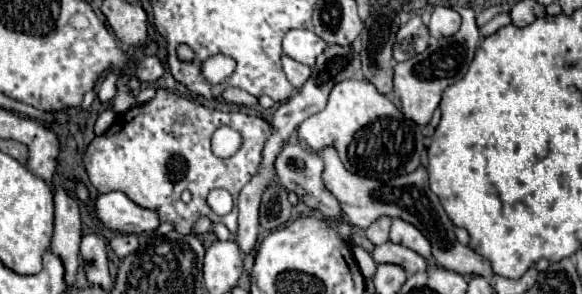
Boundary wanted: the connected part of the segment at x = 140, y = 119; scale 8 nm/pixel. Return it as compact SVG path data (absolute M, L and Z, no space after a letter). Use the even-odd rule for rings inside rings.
M159 88L151 102L139 104L133 110L117 116L105 134L91 140L83 156L83 166L99 194L119 190L135 204L155 210L161 222L173 224L179 234L191 234L193 224L201 216L207 216L213 222L223 222L235 236L237 208L233 208L233 212L227 216L217 216L207 206L205 198L213 188L225 188L233 196L233 202L237 202L239 190L257 172L261 162L261 146L265 146L269 136L271 126L261 116L211 110ZM219 126L231 126L243 136L241 150L225 160L211 152L211 136ZM183 190L193 194L189 204L183 204L179 198Z

